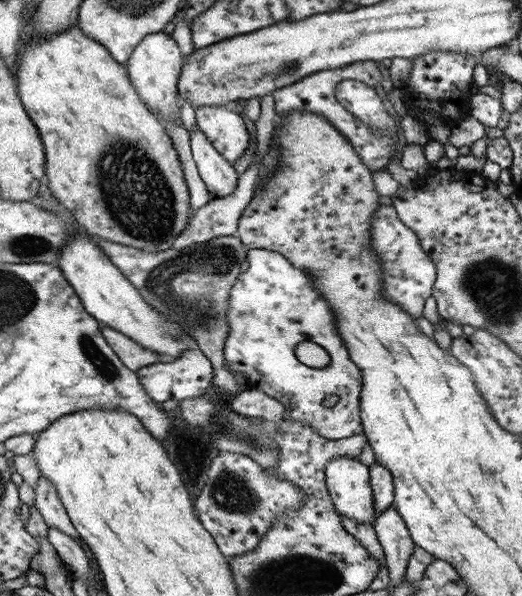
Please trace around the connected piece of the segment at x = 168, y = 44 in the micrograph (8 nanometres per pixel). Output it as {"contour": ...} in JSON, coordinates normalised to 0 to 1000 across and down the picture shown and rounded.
{"contour":[[[299,54],[276,60],[264,74],[253,82],[241,104],[241,124],[245,134],[253,139],[257,153],[264,163],[276,169],[280,180],[295,190],[299,198],[331,200],[330,206],[349,208],[345,205],[343,183],[337,180],[337,139],[345,126],[347,107],[354,94],[343,86],[341,76],[320,57]]]}

